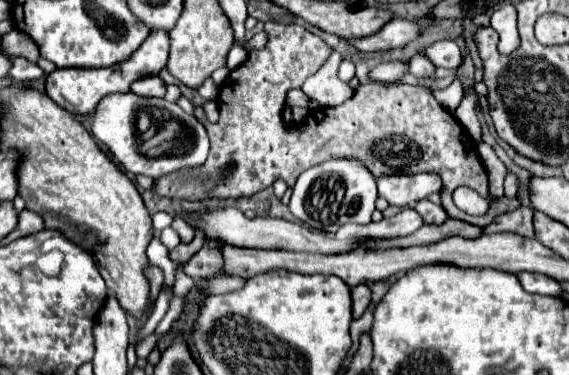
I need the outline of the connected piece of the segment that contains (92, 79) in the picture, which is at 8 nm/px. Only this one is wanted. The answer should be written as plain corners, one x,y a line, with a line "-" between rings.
150,32
150,36
144,40
144,44
130,56
130,60
124,60
118,66
108,66
108,68
62,68
54,70
52,74
46,76
46,94
64,110
70,114
92,114
96,104
116,92
128,92
130,84
136,78
144,76
156,76
168,62
168,32

